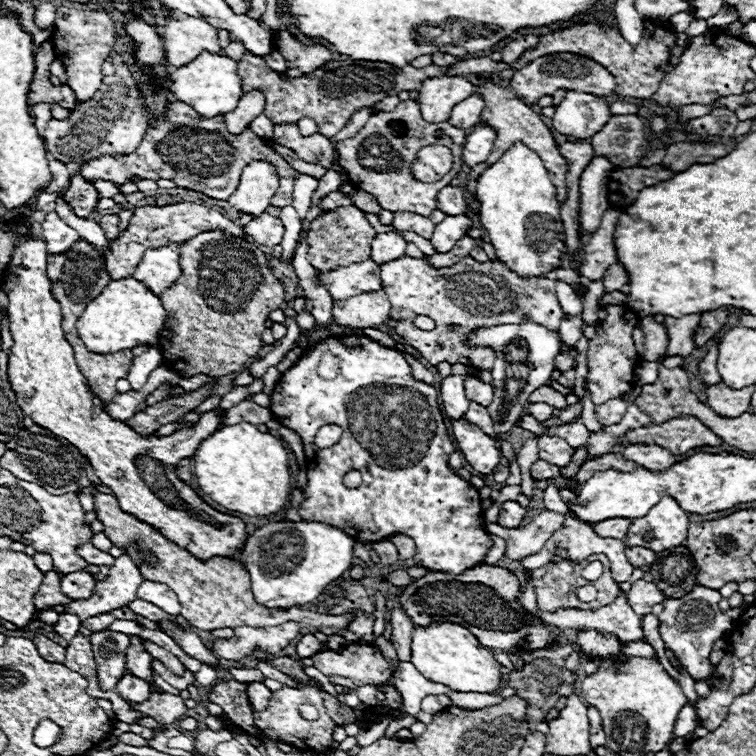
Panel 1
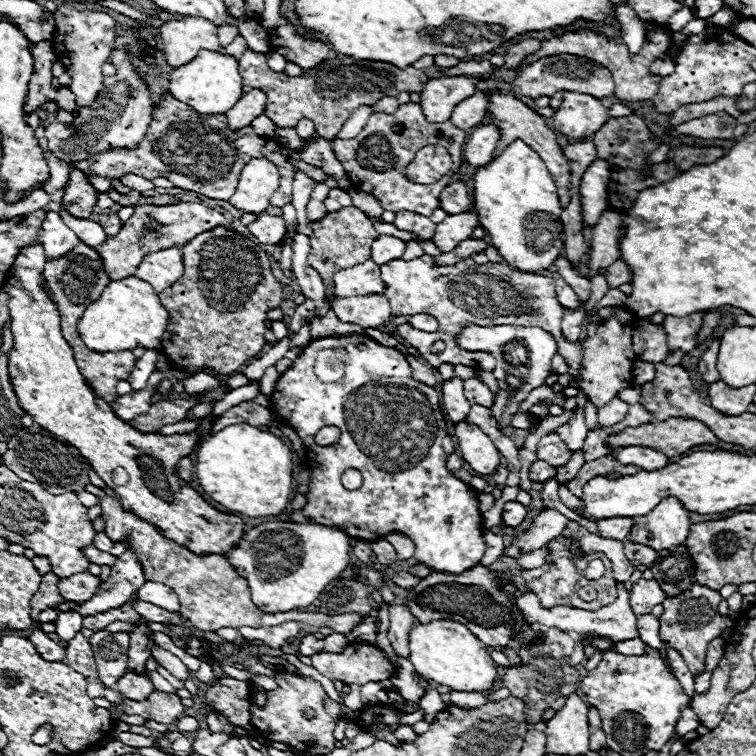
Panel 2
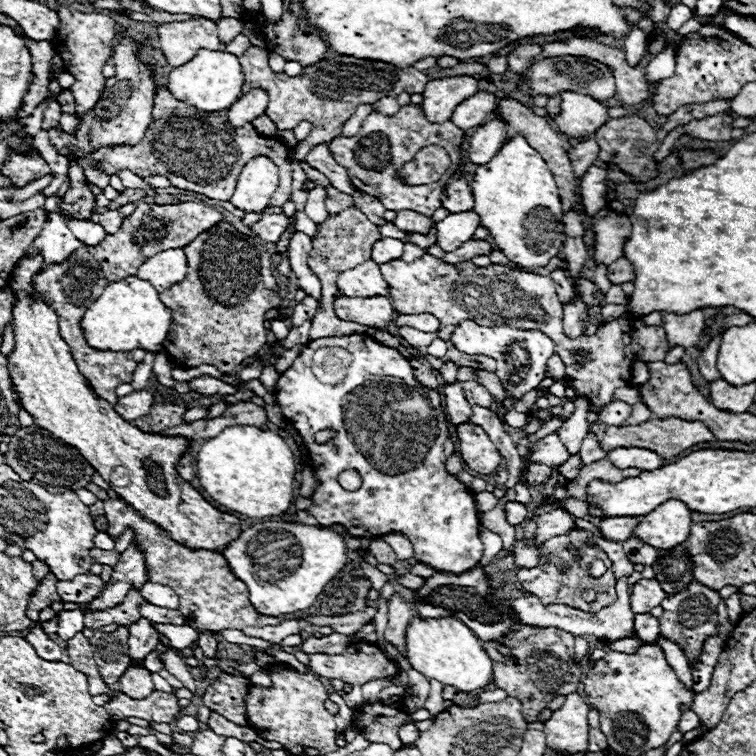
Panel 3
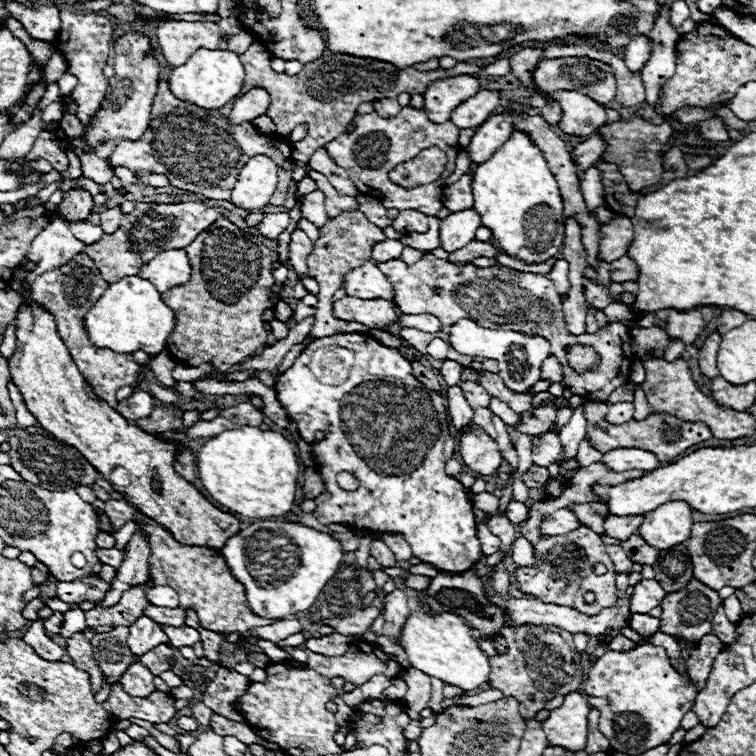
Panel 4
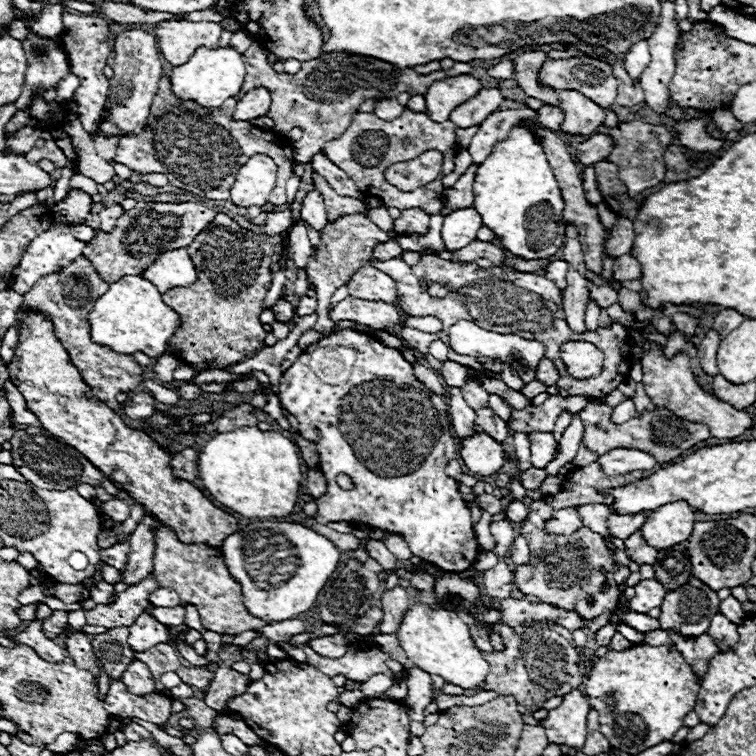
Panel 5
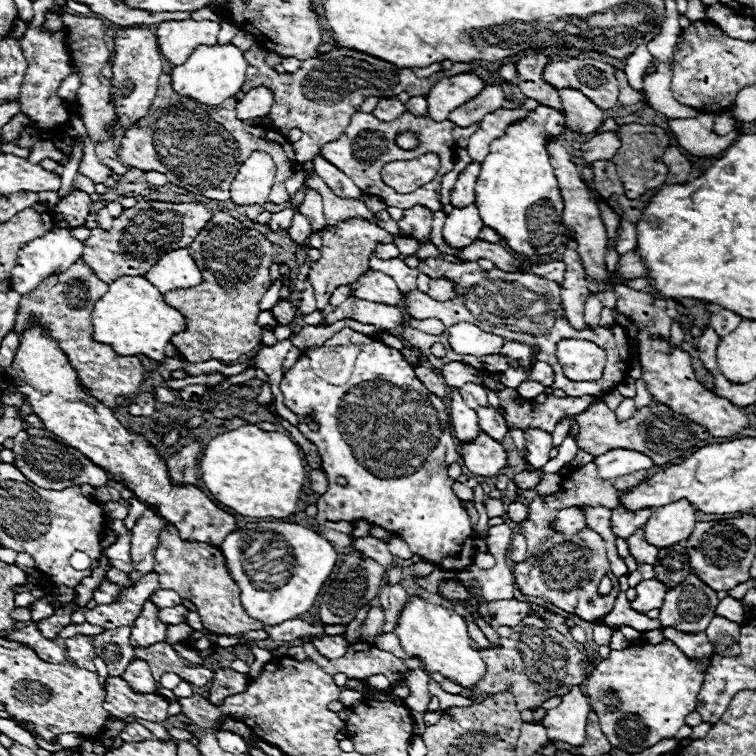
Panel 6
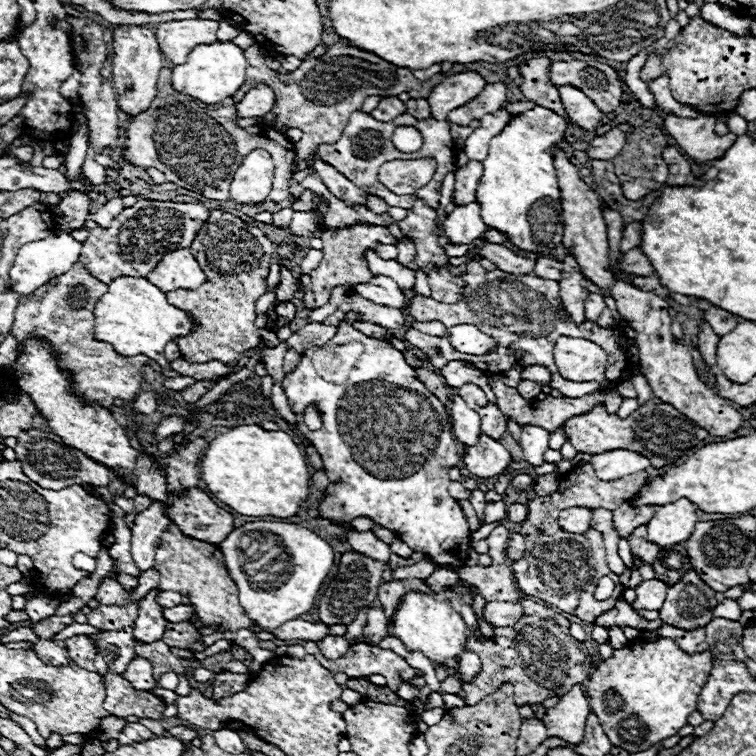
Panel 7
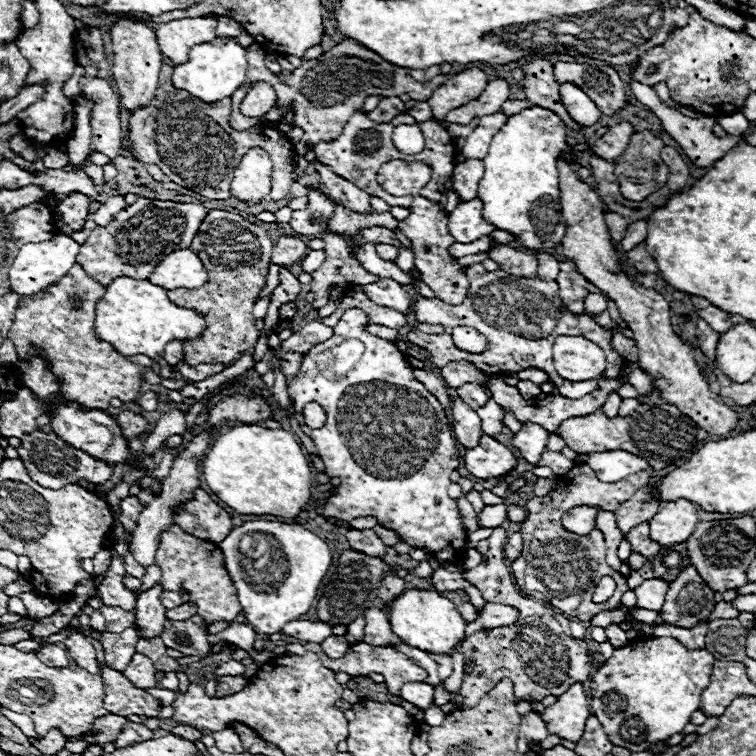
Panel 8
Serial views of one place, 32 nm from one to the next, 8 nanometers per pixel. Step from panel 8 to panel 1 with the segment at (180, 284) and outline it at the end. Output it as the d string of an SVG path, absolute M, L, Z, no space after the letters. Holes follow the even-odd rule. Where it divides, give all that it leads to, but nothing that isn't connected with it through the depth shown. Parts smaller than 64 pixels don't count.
M174 242L162 248L148 248L132 276L140 278L140 282L144 282L156 296L160 296L162 290L172 286L182 274L178 258L180 252L178 244Z

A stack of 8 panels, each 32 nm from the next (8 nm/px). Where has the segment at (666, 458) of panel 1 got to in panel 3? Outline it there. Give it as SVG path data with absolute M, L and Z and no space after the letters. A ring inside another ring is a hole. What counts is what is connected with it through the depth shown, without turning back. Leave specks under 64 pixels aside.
M616 448L610 450L606 454L606 458L610 462L614 462L618 468L638 468L638 470L656 470L660 466L664 466L664 458L660 458L656 452L652 450L644 450L644 448Z

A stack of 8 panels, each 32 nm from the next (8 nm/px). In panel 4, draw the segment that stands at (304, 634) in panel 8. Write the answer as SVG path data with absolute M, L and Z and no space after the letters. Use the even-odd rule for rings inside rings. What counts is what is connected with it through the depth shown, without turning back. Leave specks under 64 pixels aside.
M280 620L272 626L262 626L262 628L256 628L256 630L250 630L252 636L270 640L274 644L278 644L280 640L288 638L290 634L298 634L298 632L302 632L302 626L300 626L298 620Z

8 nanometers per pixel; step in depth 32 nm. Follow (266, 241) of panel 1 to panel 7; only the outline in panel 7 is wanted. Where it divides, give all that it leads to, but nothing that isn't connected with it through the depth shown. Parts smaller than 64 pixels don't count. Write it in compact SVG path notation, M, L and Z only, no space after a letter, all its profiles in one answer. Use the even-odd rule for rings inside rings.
M284 208L284 210L274 213L274 216L272 216L272 226L276 226L276 228L286 228L286 226L290 224L292 214L294 214L292 208Z

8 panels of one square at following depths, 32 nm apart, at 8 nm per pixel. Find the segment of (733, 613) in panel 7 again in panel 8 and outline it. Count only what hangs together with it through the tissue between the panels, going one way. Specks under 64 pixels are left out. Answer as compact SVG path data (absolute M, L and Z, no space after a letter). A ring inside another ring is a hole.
M726 600L718 602L716 608L710 614L712 620L716 620L716 618L738 618L738 616L740 616L740 612L734 608L734 604L732 602L726 602Z

